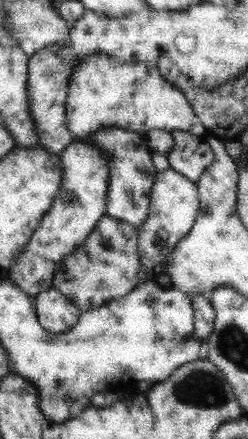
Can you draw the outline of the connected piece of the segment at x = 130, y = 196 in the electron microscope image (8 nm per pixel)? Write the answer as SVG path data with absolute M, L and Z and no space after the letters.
M112 126L101 128L83 140L101 148L110 160L106 215L130 224L136 230L140 229L148 217L150 194L157 176L157 170L152 161L152 152L148 148L146 137L132 130Z

